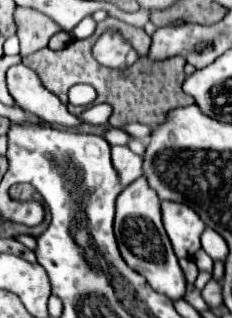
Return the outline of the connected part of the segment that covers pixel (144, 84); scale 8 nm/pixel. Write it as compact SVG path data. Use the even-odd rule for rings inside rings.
M107 18L105 22L97 24L97 30L95 30L95 34L91 38L71 40L61 50L43 48L43 50L27 56L25 64L33 72L37 72L37 76L43 82L43 86L49 92L53 92L63 104L67 104L67 90L71 86L75 86L75 84L93 86L97 90L97 102L107 102L113 108L111 118L109 118L109 124L113 128L121 128L121 126L125 126L129 122L141 122L141 124L149 124L149 126L159 126L159 124L163 124L167 120L167 114L173 108L191 106L191 104L195 104L195 100L181 90L181 86L185 82L183 66L185 66L187 60L183 56L173 56L173 58L165 58L165 60L153 60L153 58L149 58L149 48L151 48L151 38L145 34L145 30L131 28L131 26L123 24L123 22L119 22L117 18ZM107 30L121 32L121 36L139 54L137 62L131 64L131 68L123 68L123 70L107 68L107 66L101 66L93 58L93 52L91 52L93 44Z

